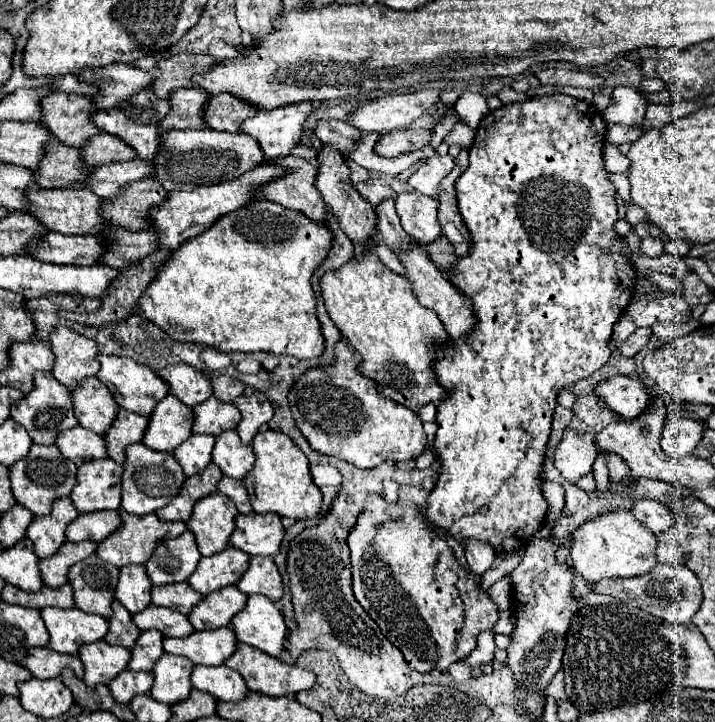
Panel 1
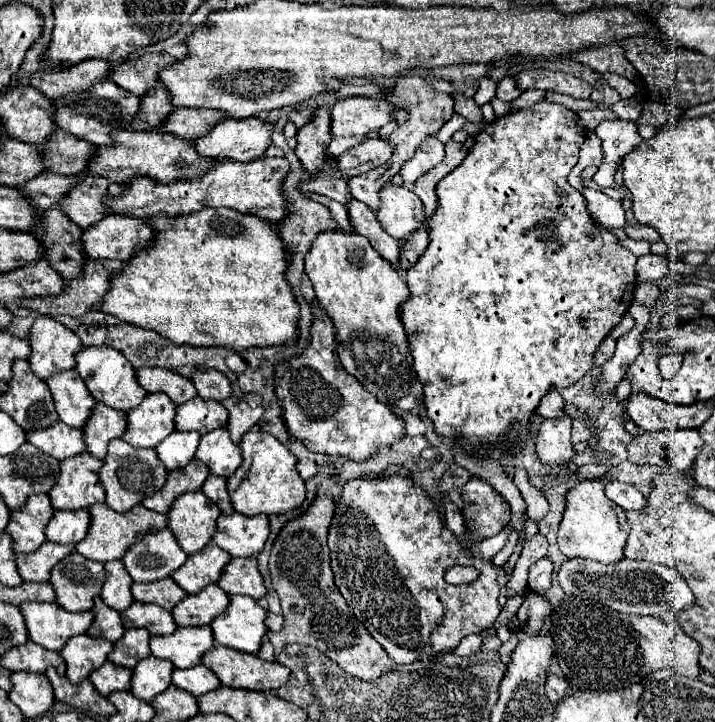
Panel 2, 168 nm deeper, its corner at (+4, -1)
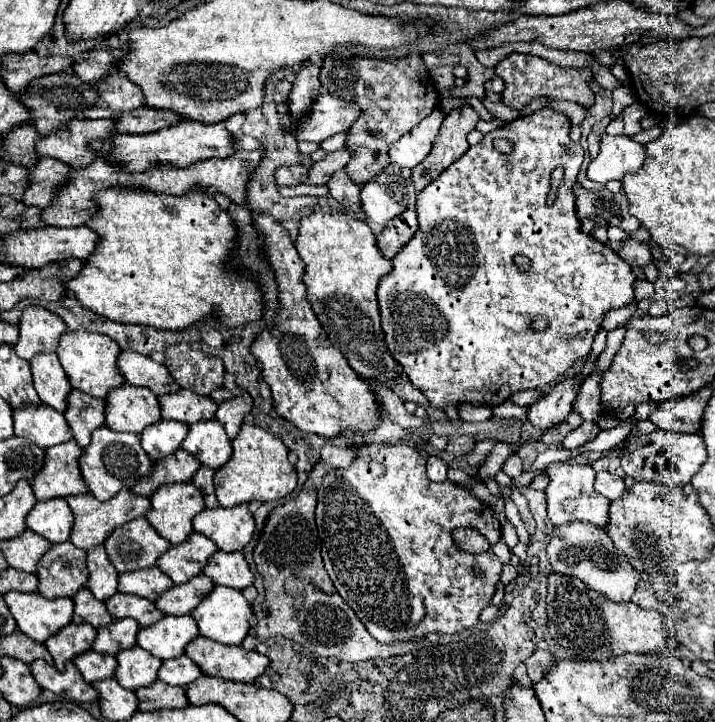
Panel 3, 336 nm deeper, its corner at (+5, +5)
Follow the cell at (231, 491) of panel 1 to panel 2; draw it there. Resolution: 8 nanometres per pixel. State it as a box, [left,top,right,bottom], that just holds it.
[202,474,232,514]

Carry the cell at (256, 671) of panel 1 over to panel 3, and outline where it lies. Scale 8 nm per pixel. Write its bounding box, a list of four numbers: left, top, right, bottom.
[185,636,269,682]

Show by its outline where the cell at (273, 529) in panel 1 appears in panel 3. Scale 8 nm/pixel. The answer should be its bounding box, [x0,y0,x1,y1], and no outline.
[193,504,255,552]

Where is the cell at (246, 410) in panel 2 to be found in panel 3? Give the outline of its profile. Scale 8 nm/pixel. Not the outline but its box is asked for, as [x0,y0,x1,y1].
[211,388,253,440]

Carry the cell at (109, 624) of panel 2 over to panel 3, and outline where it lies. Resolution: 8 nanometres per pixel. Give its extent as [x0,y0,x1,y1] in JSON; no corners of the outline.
[73,588,113,628]

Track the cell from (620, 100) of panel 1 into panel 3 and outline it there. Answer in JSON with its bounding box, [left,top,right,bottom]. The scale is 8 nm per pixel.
[587,134,645,182]

